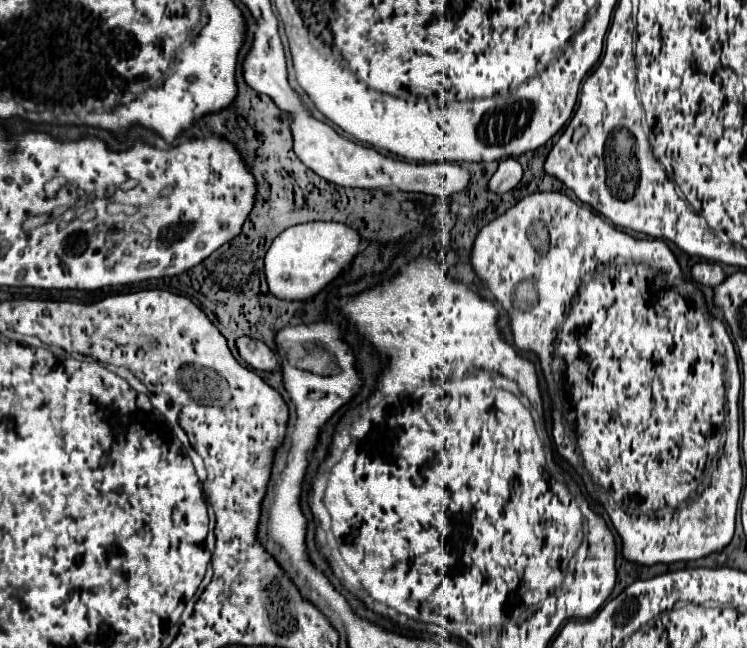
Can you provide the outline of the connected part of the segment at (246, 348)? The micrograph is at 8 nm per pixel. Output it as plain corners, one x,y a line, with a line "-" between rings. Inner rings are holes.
241,336
241,338
237,338
235,344
237,344
237,350
239,350
239,356
251,368
255,368
255,370
275,370
277,356
263,342
249,338
249,336

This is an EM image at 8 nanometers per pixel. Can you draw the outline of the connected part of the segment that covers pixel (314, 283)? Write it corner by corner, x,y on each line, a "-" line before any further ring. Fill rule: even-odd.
307,222
283,230
265,254
265,276
277,298
305,300
327,286
359,250
359,234
339,222

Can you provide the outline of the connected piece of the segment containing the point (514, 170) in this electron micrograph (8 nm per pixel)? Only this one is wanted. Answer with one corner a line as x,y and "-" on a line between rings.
515,158
501,160
497,172
491,176
491,180
487,184
487,190
493,194
505,194
519,184
521,176
523,176
523,170

